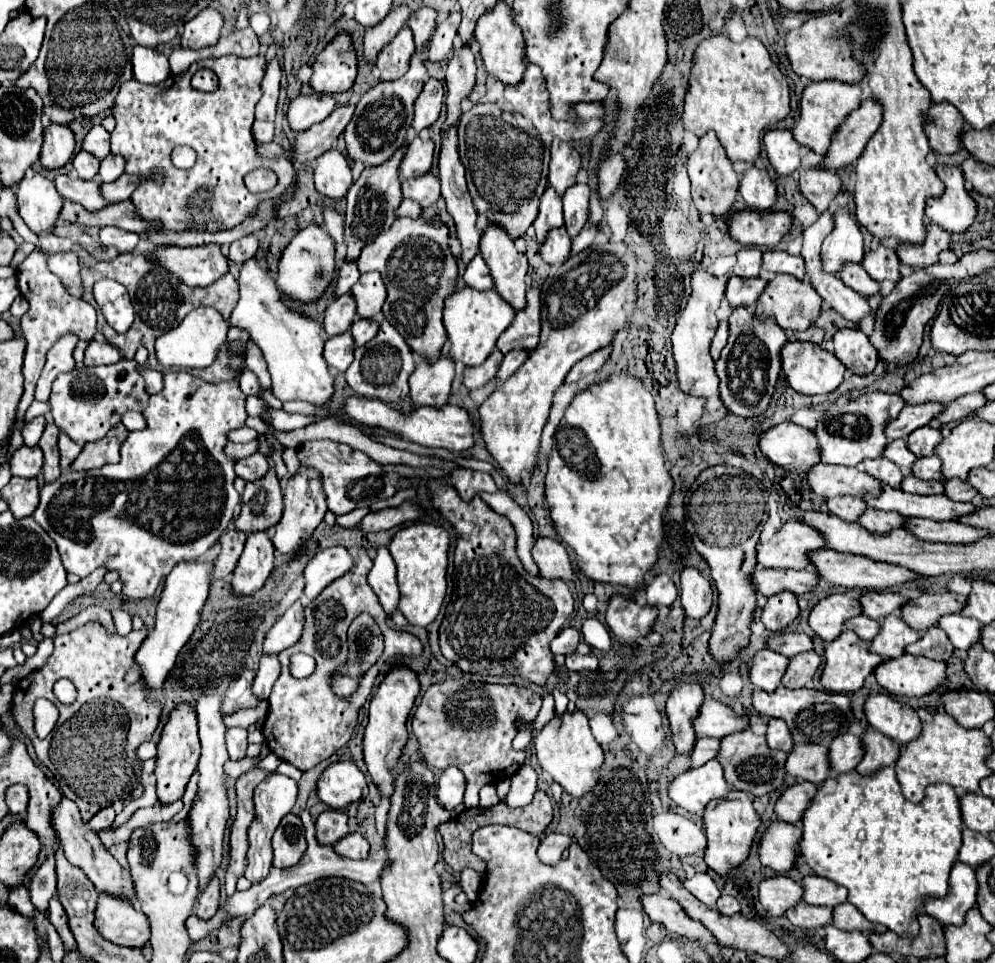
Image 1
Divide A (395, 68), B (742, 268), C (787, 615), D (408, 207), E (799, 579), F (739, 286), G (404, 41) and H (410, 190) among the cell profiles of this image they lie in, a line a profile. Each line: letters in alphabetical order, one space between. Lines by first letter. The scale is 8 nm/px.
A G
B
C
D
E
F
H

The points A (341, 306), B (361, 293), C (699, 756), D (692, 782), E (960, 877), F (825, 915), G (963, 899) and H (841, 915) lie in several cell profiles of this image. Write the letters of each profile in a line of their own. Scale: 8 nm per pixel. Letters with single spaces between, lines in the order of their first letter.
A
B
C
D
E G
F
H

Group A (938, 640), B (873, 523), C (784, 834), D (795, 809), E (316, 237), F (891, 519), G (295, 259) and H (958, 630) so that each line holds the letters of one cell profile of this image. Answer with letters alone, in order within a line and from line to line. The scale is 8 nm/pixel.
A
B F
C
D
E G
H

